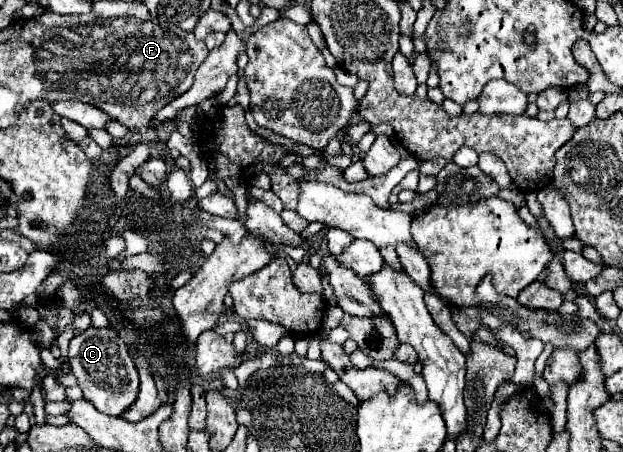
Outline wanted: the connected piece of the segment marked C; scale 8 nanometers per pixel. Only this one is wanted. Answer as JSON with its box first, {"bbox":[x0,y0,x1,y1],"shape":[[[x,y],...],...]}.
{"bbox":[67,329,139,417],"shape":[[[85,329],[81,335],[71,339],[67,361],[71,365],[71,373],[77,377],[83,397],[91,401],[101,413],[109,417],[121,417],[135,403],[139,393],[139,373],[127,345],[115,329]]]}

